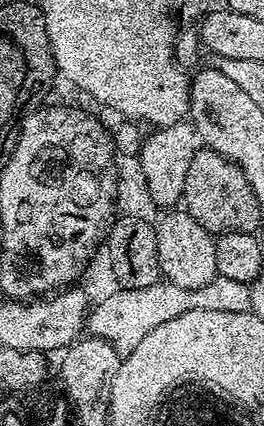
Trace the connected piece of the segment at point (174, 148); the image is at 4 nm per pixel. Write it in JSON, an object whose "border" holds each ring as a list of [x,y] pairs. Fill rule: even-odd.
{"border":[[[187,121],[176,122],[174,125],[159,127],[143,141],[138,161],[142,174],[152,196],[124,196],[117,195],[116,204],[120,208],[140,208],[136,206],[164,205],[176,208],[185,202],[185,180],[190,163],[200,149],[200,141],[196,130]],[[177,205],[177,206],[176,206]]]}

